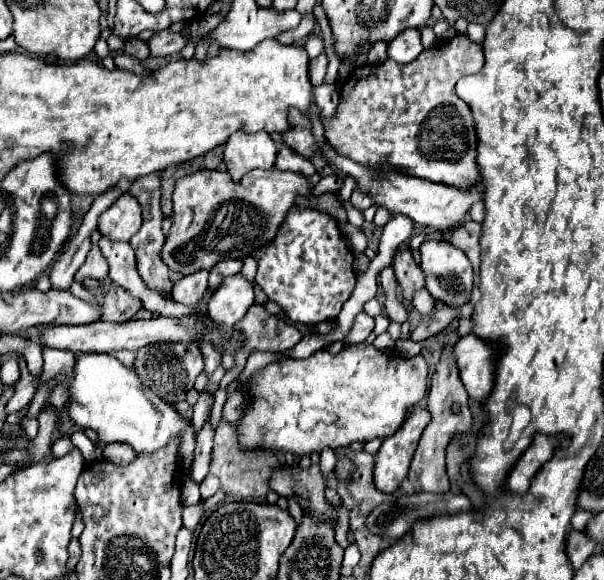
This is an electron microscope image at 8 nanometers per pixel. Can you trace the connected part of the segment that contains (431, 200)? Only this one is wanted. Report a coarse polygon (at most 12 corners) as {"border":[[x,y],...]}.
{"border":[[339,156],[353,176],[377,206],[449,236],[483,200],[481,180],[453,188],[401,172],[383,176]]}

